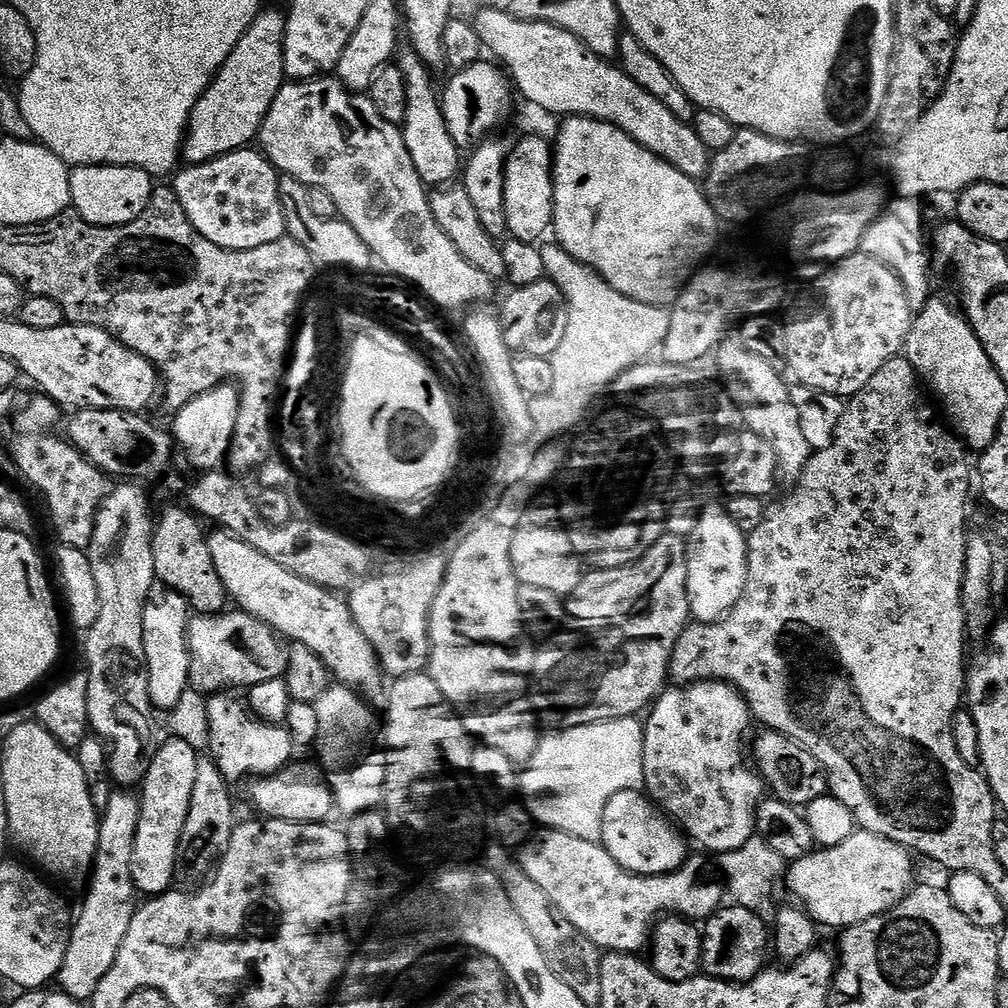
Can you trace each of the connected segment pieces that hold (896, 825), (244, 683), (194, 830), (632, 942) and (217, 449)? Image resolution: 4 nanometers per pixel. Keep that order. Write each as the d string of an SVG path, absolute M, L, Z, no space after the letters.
M901 354L890 358L890 362L870 378L867 386L845 403L842 422L838 422L832 444L813 451L799 480L789 491L793 492L785 500L770 505L760 525L747 533L748 584L742 598L738 598L732 611L717 623L689 623L674 646L668 675L676 686L700 684L704 680L731 684L743 696L753 717L764 723L765 729L789 736L818 758L828 773L828 786L831 795L836 795L835 803L843 811L845 808L844 812L863 831L898 842L913 853L921 852L934 863L948 868L949 873L954 873L961 871L960 860L975 858L976 848L989 847L992 828L998 819L998 805L983 771L962 762L962 754L958 754L952 733L956 716L966 700L964 640L968 636L968 624L963 612L964 559L967 554L964 515L968 512L968 483L971 480L973 483L974 472L968 469L969 453L960 437L940 425L923 391L915 366L907 355Z
M225 610L214 616L206 616L203 614L192 614L188 617L188 657L190 658L190 674L188 675L188 682L191 691L197 692L198 695L204 696L203 698L211 698L217 694L227 693L229 690L236 690L232 688L241 688L247 690L258 686L258 682L270 682L277 678L283 677L286 666L288 665L288 654L285 645L282 643L281 637L272 631L269 624L262 623L258 618L254 618L248 612L241 612L239 610Z
M211 758L198 759L198 770L194 774L194 794L190 798L190 810L186 814L186 826L176 855L177 885L192 890L205 883L215 872L217 864L224 856L226 846L230 846L232 830L238 817L232 813L232 796L228 793L229 781L218 770Z
M544 830L541 833L541 836L533 835L519 849L518 859L526 878L538 882L542 894L550 898L552 907L557 913L563 919L570 921L579 932L586 934L586 938L590 938L590 942L594 942L596 947L605 953L640 954L643 948L645 951L650 940L650 933L661 918L675 914L685 920L703 922L714 915L716 909L725 903L726 888L722 883L722 876L717 865L695 854L689 855L679 869L667 875L638 876L620 866L600 842L574 838L574 834L565 832Z
M225 382L210 389L206 394L194 398L187 406L175 413L176 421L170 426L170 432L178 445L179 451L203 474L225 463L232 439L236 433L238 410L240 409L239 387Z

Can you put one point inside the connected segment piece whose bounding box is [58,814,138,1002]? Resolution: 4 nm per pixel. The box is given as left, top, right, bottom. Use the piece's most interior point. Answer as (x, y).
(109, 906)

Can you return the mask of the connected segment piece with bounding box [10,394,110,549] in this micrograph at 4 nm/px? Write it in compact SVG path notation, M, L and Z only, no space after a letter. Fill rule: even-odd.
M43 394L28 405L21 407L11 417L12 448L10 455L16 463L21 477L29 480L44 495L48 508L52 511L52 524L61 545L70 548L87 549L94 534L94 522L102 502L110 491L109 477L95 467L63 435L56 436L56 427L61 427L61 405Z

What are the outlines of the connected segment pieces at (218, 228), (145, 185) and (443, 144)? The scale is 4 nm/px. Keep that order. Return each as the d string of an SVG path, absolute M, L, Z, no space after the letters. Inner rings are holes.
M251 147L240 148L205 164L181 167L174 176L176 197L194 230L231 252L254 250L286 236L282 202L274 194L272 163L263 151L252 151Z
M82 164L73 167L68 173L70 178L71 207L94 226L117 228L138 219L152 201L154 178L146 170L118 166L117 164Z
M415 56L399 65L406 78L406 118L402 125L406 150L414 162L414 170L428 186L448 186L457 179L462 168L462 149L450 138L441 97L432 89L433 73ZM461 156L461 160L460 160Z

